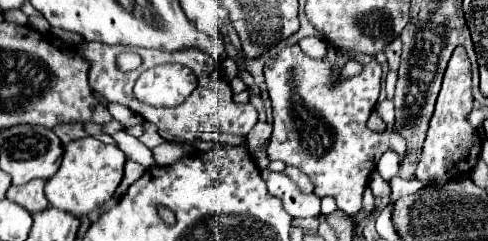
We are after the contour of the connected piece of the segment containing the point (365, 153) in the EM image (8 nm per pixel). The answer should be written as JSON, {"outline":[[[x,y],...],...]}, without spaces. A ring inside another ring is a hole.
{"outline":[[[327,42],[327,54],[325,54],[323,58],[319,58],[319,60],[309,58],[299,46],[287,46],[287,48],[283,48],[277,56],[273,56],[273,58],[269,58],[269,60],[265,62],[263,74],[265,74],[265,84],[267,84],[267,90],[269,90],[271,104],[273,104],[273,136],[271,136],[271,142],[269,142],[269,148],[267,148],[269,160],[283,160],[283,162],[289,164],[289,166],[301,168],[301,170],[313,180],[313,184],[315,184],[315,194],[317,194],[319,198],[325,198],[325,196],[329,194],[329,196],[335,198],[337,208],[339,208],[341,212],[345,212],[347,216],[357,216],[359,210],[361,210],[363,192],[365,192],[365,188],[367,188],[367,184],[369,184],[369,176],[371,176],[371,172],[377,168],[379,158],[381,158],[387,150],[393,150],[393,152],[399,154],[399,164],[401,164],[403,158],[407,156],[407,144],[405,144],[405,138],[403,138],[399,132],[373,132],[373,130],[367,128],[367,120],[369,120],[369,116],[371,116],[371,112],[373,112],[373,108],[375,108],[375,104],[377,104],[379,90],[381,90],[381,64],[379,64],[373,56],[361,56],[359,52],[355,54],[353,50],[343,50],[343,48],[339,50],[337,46],[331,46],[331,44]],[[349,60],[357,60],[357,62],[363,66],[363,70],[361,70],[357,76],[345,78],[341,72],[343,72],[343,66],[345,66]]]}

